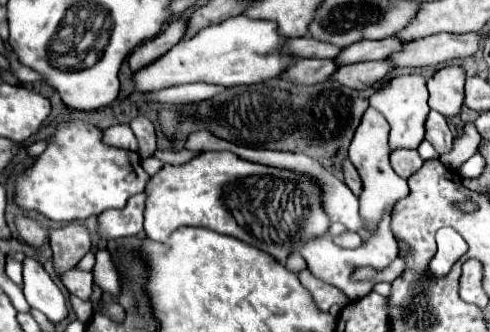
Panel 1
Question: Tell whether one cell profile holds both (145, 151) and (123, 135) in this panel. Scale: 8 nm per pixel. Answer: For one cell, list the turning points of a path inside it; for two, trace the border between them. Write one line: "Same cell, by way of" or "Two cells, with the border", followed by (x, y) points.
Two cells, with the border (130, 124), (130, 127), (131, 129), (133, 129), (133, 133), (135, 133), (135, 137), (137, 137), (137, 141), (139, 142), (138, 153)

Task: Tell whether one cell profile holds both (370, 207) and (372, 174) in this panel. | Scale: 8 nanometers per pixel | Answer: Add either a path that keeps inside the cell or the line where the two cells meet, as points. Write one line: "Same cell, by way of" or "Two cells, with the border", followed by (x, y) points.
Same cell, by way of (374, 191)

